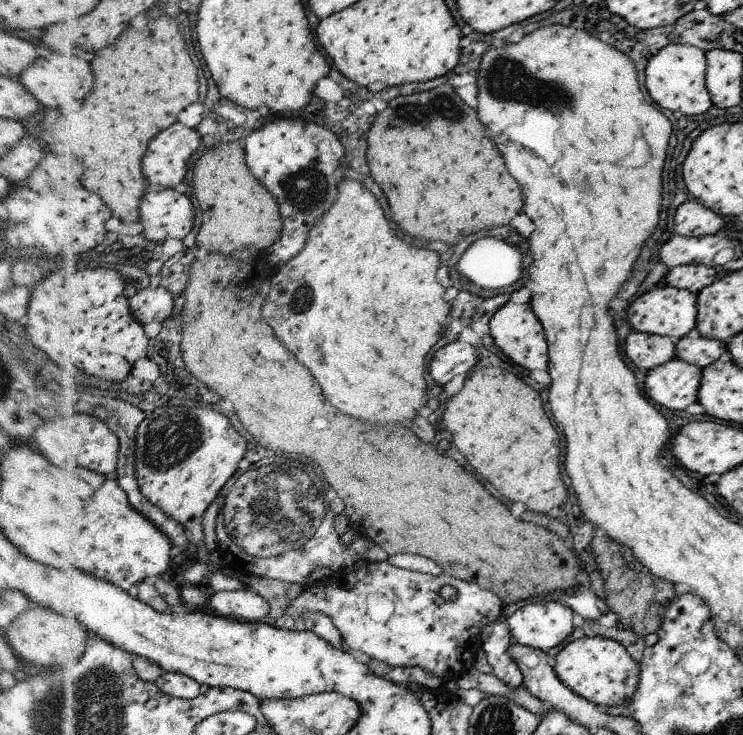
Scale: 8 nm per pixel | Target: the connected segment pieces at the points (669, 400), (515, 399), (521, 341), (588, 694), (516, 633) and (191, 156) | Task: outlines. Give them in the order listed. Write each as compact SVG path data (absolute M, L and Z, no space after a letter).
M677 357L646 372L644 392L648 398L672 411L684 411L697 403L703 368Z
M500 367L476 368L465 380L463 388L446 403L444 426L452 434L456 448L472 464L476 474L490 484L500 496L510 502L524 502L534 512L548 512L562 506L566 500L566 486L560 478L560 438L542 408L540 394L524 384L516 374Z
M506 303L502 305L495 313L491 316L489 322L489 331L491 337L494 339L496 346L499 350L499 354L507 361L513 361L514 364L526 368L526 370L546 370L548 366L548 346L546 344L546 331L544 330L543 323L539 321L539 317L532 310L529 303Z
M583 636L570 642L556 656L556 677L566 686L594 705L616 707L628 706L639 689L642 668L631 658L626 647L602 636Z
M548 600L546 602L539 601L524 604L512 614L504 614L502 622L507 626L512 642L528 646L528 648L542 650L545 653L558 644L562 644L574 630L572 610L559 601Z
M178 122L176 126L164 130L164 134L159 134L156 137L156 142L151 142L143 162L146 178L152 184L160 184L166 189L174 189L180 182L184 182L188 178L190 164L192 161L196 162L197 158L207 151L207 148L204 146L202 134L198 130L188 128L188 126Z

